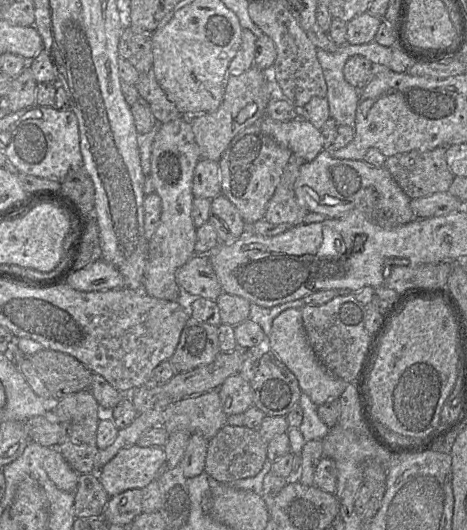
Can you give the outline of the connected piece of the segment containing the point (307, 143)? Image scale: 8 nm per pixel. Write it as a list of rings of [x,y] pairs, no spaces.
[[[265,116],[259,124],[265,134],[305,163],[313,161],[323,150],[320,129],[301,117],[282,122]]]

